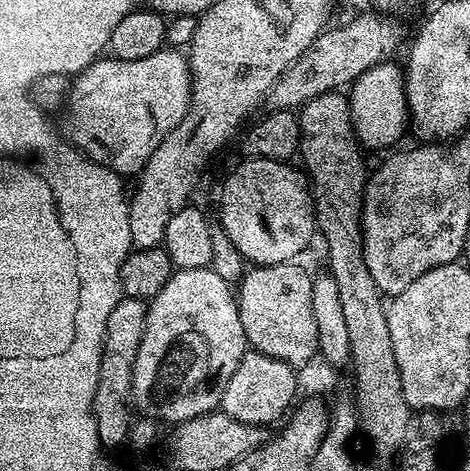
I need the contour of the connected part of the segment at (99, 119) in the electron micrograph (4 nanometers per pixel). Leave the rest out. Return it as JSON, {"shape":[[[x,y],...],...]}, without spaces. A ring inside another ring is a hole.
{"shape":[[[165,47],[146,55],[146,59],[123,61],[108,55],[86,67],[71,78],[66,94],[64,109],[63,136],[69,145],[80,150],[95,165],[104,165],[121,175],[139,174],[144,164],[154,155],[154,151],[188,110],[188,100],[192,98],[192,69],[188,66],[187,56],[179,48]]]}

